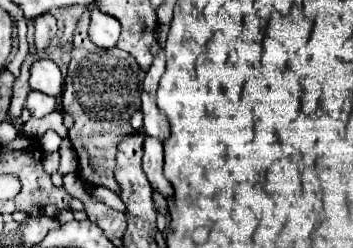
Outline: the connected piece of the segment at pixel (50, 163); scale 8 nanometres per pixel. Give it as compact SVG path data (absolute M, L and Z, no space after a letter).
M58 152L44 153L42 165L44 170L49 175L57 173L59 164L60 164L60 154Z

